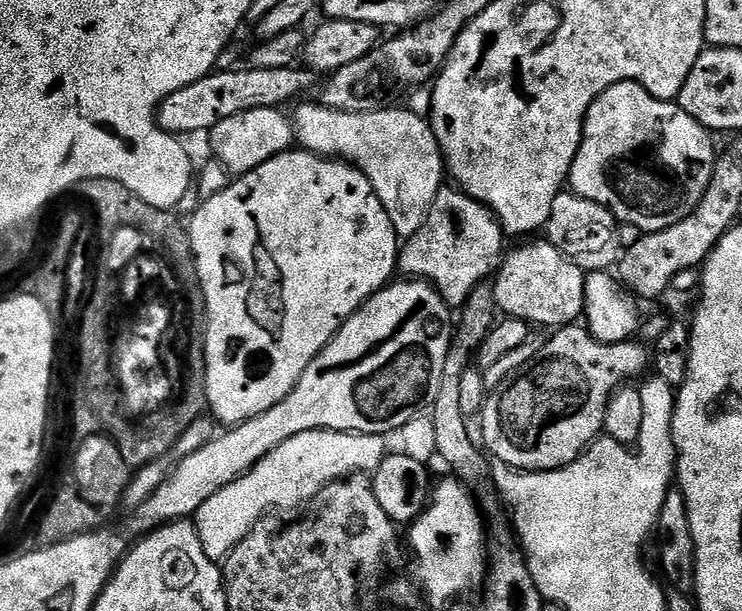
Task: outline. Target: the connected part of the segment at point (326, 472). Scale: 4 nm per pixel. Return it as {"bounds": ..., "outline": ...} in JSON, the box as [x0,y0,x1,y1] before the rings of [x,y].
{"bounds":[194,430,389,561],"outline":[[[314,430],[298,434],[278,446],[262,462],[258,462],[242,478],[230,482],[214,498],[202,502],[194,523],[206,554],[214,561],[223,561],[242,538],[257,527],[256,524],[271,508],[296,508],[315,501],[327,484],[343,480],[353,474],[372,474],[389,455],[384,436],[362,436],[350,432]]]}

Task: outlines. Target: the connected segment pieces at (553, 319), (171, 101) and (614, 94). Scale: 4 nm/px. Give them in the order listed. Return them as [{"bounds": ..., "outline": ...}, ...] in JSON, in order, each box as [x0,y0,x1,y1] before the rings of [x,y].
[{"bounds":[494,242,586,330],"outline":[[[524,242],[521,248],[516,248],[507,253],[505,255],[498,271],[495,273],[494,281],[496,280],[496,284],[494,283],[494,291],[496,294],[496,307],[499,309],[501,313],[505,317],[511,318],[513,320],[525,320],[529,324],[529,326],[536,326],[536,324],[545,324],[548,327],[548,330],[559,330],[565,326],[572,326],[577,323],[584,316],[584,281],[586,272],[583,268],[580,268],[577,264],[577,261],[572,259],[568,259],[563,256],[554,245],[549,242],[542,242],[542,244],[528,244],[532,242]]]},{"bounds":[156,66,318,133],"outline":[[[244,66],[241,72],[220,71],[203,76],[198,82],[170,94],[163,100],[156,113],[156,122],[163,132],[207,133],[214,126],[218,126],[218,122],[234,118],[234,114],[242,114],[246,110],[280,108],[287,100],[310,91],[312,87],[315,89],[318,80],[317,73],[307,66],[293,66],[282,70],[258,70]]]},{"bounds":[567,80,718,233],"outline":[[[624,80],[621,84],[607,88],[590,106],[588,117],[584,119],[584,136],[580,140],[580,149],[572,163],[567,183],[572,192],[612,212],[621,225],[633,224],[640,227],[643,233],[666,230],[666,226],[674,226],[678,222],[682,222],[682,218],[690,215],[698,206],[698,202],[702,202],[702,198],[710,186],[710,178],[714,174],[714,166],[718,159],[718,151],[716,152],[715,146],[712,145],[712,140],[714,140],[713,133],[698,122],[694,122],[694,118],[690,118],[690,114],[686,114],[686,110],[682,110],[679,103],[654,98],[641,84],[635,84],[633,80]]]}]

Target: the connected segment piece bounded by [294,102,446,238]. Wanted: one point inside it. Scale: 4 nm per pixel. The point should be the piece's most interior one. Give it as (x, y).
(396, 149)

